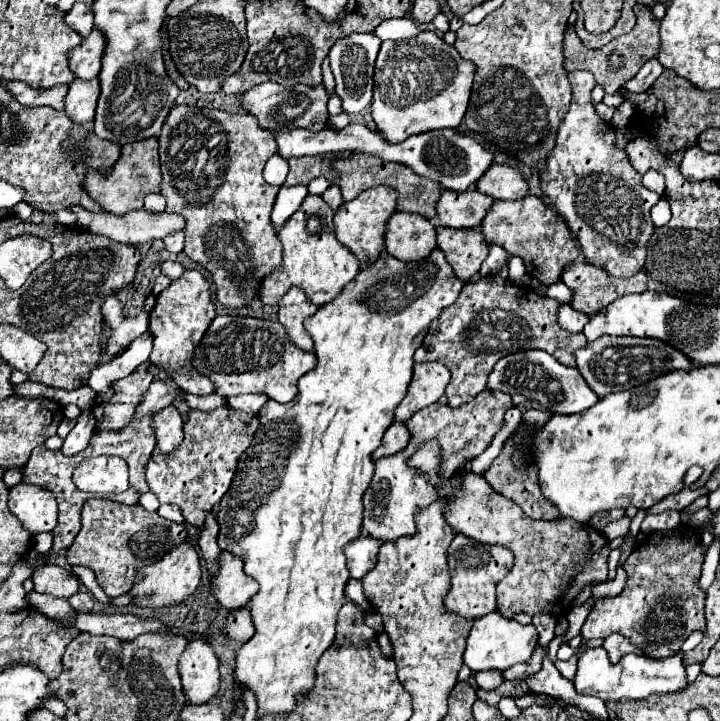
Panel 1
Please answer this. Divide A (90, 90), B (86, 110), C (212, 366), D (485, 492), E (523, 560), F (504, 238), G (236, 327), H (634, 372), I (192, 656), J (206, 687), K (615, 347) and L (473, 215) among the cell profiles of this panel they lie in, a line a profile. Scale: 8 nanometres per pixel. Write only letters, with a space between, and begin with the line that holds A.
A B
C G
D E
F
H K
I J
L

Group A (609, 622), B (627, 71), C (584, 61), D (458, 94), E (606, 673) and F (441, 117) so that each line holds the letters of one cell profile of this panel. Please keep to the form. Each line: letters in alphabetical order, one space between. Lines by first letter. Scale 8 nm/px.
A
B C
D F
E

